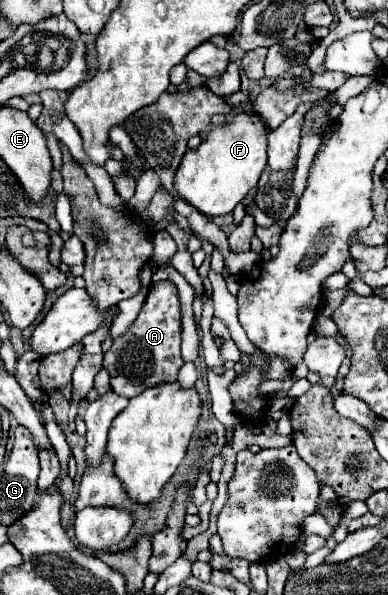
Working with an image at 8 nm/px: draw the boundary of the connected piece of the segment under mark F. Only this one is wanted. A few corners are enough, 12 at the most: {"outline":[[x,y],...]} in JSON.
{"outline":[[240,109],[188,151],[174,193],[208,217],[266,167],[268,125]]}

